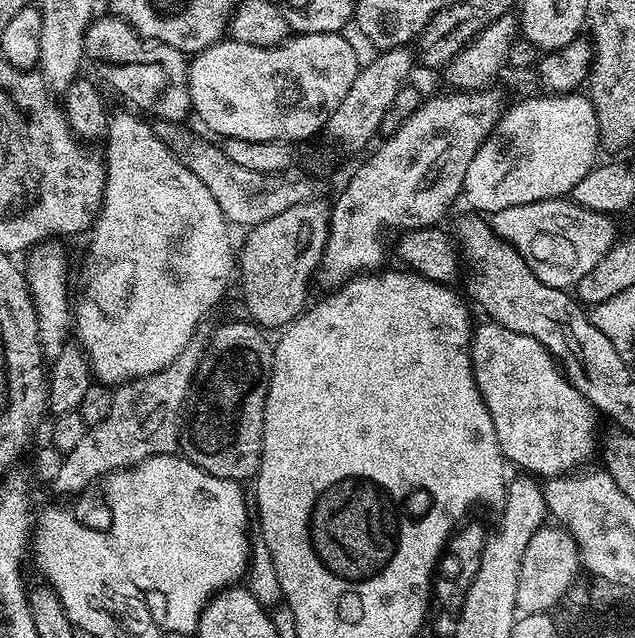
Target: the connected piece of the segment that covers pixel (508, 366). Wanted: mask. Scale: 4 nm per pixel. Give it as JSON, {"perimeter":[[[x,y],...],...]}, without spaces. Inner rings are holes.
{"perimeter":[[[494,323],[486,324],[480,329],[478,326],[472,332],[471,366],[485,407],[489,407],[503,456],[512,466],[521,465],[531,472],[528,474],[539,479],[562,477],[564,473],[586,466],[590,462],[587,460],[597,453],[595,428],[600,421],[597,410],[583,398],[581,391],[567,382],[567,376],[563,374],[555,358],[545,346],[537,343],[537,339],[529,339],[529,335],[517,335],[517,331],[509,331]]]}

